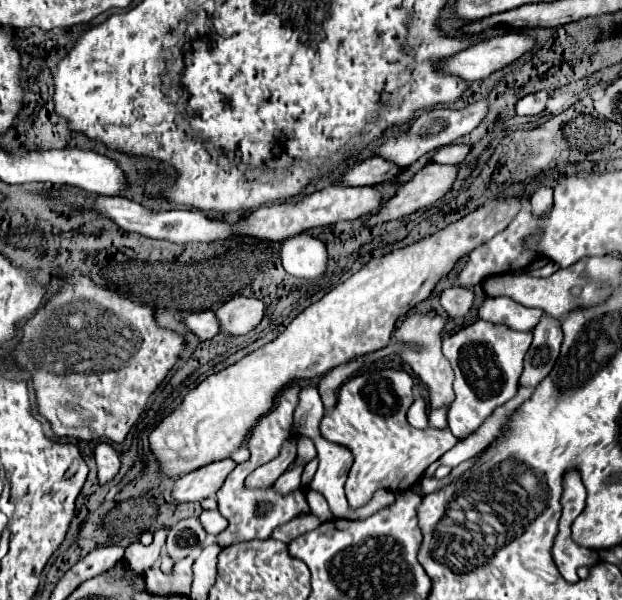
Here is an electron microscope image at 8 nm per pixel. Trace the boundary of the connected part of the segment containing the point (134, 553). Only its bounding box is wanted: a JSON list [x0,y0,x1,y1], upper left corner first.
[124,528,168,573]

